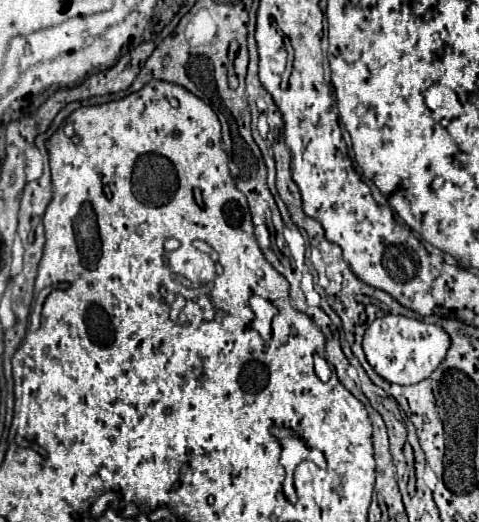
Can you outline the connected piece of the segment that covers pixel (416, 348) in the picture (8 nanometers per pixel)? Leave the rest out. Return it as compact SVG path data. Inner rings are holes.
M385 315L375 319L363 339L363 351L369 365L389 383L413 385L427 379L445 359L451 339L441 325L423 323L403 315Z

